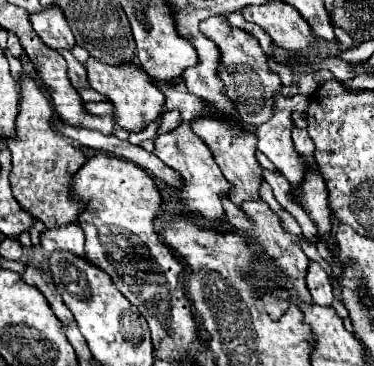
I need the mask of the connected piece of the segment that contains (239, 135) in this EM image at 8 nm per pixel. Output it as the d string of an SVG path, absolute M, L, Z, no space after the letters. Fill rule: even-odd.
M194 120L190 126L192 132L198 134L208 144L226 180L232 182L232 202L242 204L246 200L260 200L260 184L264 176L256 160L256 138L248 132L236 132L236 128L228 128L228 124L220 124L220 120Z

